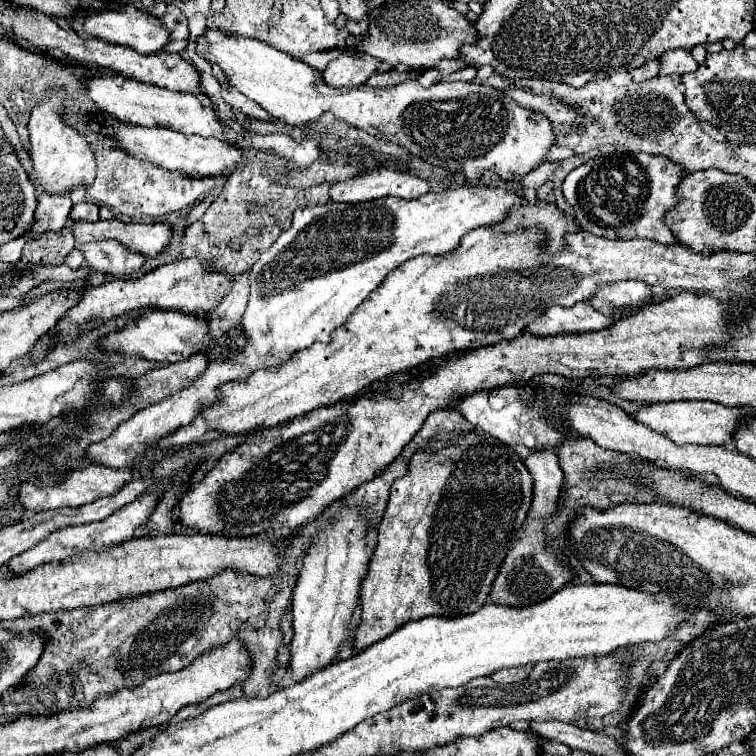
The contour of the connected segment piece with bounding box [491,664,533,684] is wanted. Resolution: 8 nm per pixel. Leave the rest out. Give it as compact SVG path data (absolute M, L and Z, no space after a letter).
M519 666L519 668L503 668L503 670L497 670L491 674L491 678L495 682L503 682L503 684L511 684L511 682L517 682L517 680L523 680L527 678L527 674L533 670L533 666Z

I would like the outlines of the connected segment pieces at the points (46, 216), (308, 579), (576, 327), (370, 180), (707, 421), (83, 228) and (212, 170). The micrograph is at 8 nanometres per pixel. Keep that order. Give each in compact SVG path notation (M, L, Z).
M45 190L37 192L37 210L35 210L35 222L31 226L31 232L59 232L63 226L69 222L69 212L71 212L71 198L69 192L65 194L47 194Z
M345 508L337 514L335 524L329 524L325 530L319 530L313 546L307 550L303 558L303 570L299 574L299 582L293 590L293 640L291 640L291 678L293 682L303 680L319 668L337 660L337 648L345 642L347 622L351 620L351 610L355 606L355 598L359 592L359 584L363 578L363 570L367 568L371 550L367 544L367 522L363 520L363 510Z
M577 302L573 308L561 308L553 306L541 318L535 318L525 332L533 336L557 336L557 334L585 334L609 328L611 322L615 322L617 316L609 318L593 310L589 302Z
M379 166L375 170L367 170L359 176L353 176L345 182L337 182L331 188L331 200L347 202L347 204L377 200L377 198L385 198L385 196L413 200L427 192L429 192L427 180L417 178L417 176L397 170L397 168Z
M677 400L645 404L639 412L633 414L633 420L667 436L675 444L725 444L731 440L739 420L747 414L749 412L745 412L745 408L721 406L709 400Z
M73 220L71 230L75 236L75 244L99 242L99 240L117 240L125 244L133 252L141 252L143 256L157 256L163 248L167 248L171 240L171 228L167 224L123 224L119 220L99 220L95 224Z
M121 122L111 124L115 128L115 138L135 158L153 162L157 166L169 168L169 170L179 170L181 174L193 176L193 178L205 178L205 176L219 176L219 174L229 174L231 168L241 166L243 162L243 152L237 146L229 146L217 138L189 138L165 128L143 128L143 126L121 126Z

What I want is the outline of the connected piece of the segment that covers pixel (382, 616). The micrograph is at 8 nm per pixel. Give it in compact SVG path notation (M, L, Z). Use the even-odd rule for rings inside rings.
M469 432L469 434L461 434L461 436L441 434L441 436L433 438L433 448L435 448L435 452L431 452L431 454L417 452L411 458L407 476L395 480L393 486L391 486L389 502L387 502L383 520L379 522L379 528L377 528L377 546L375 546L375 552L371 556L371 562L369 562L369 574L367 574L367 580L363 580L363 586L361 586L359 598L361 598L361 610L363 612L361 612L361 624L355 632L355 648L357 650L363 650L363 648L371 646L373 642L381 640L383 636L389 636L395 628L399 628L401 624L405 624L409 620L419 620L419 618L425 618L425 616L453 618L457 614L469 614L473 610L479 610L487 602L487 596L491 592L491 584L493 584L493 580L499 572L499 564L503 562L505 554L509 552L509 548L511 548L519 528L525 522L527 512L529 512L531 498L533 498L533 494L531 494L533 492L533 480L531 480L531 474L529 474L527 466L523 464L523 460L509 446L497 442L491 436L487 436L487 440L483 440L483 436L479 432Z

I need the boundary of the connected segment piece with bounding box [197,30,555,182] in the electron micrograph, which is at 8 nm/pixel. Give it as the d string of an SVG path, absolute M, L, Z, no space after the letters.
M207 30L197 38L197 54L209 62L217 62L239 92L289 126L307 128L329 112L349 126L399 144L413 156L461 174L471 182L479 182L487 170L505 182L519 180L541 166L555 144L549 118L541 112L521 108L505 94L499 96L499 90L491 86L443 80L431 88L423 88L417 80L407 80L389 88L373 88L367 84L349 90L331 88L319 70L285 52L253 38L225 36L217 30Z

